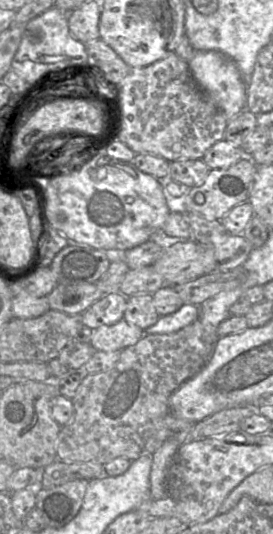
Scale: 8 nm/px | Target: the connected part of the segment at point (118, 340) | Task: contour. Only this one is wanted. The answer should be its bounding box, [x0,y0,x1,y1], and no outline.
[90,319,145,351]

